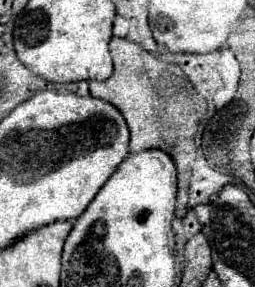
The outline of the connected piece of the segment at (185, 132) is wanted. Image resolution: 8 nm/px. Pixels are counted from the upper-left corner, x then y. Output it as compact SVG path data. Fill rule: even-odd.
M114 37L110 41L110 53L114 59L114 73L104 81L90 81L90 93L114 103L122 111L132 131L130 151L138 151L142 147L160 147L174 157L180 177L176 215L182 217L188 209L190 169L196 153L192 139L196 135L198 119L206 111L206 99L194 89L180 65L166 63L128 39Z

